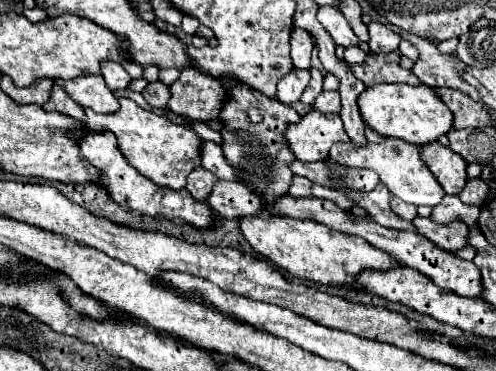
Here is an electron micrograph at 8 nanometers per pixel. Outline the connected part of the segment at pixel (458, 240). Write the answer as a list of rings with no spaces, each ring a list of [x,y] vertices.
[[[417,216],[413,220],[413,224],[417,226],[419,234],[423,234],[425,238],[429,238],[433,244],[437,244],[443,250],[459,250],[461,246],[467,244],[469,228],[459,218],[453,220],[453,222],[449,222],[449,224],[437,224],[431,218]]]

